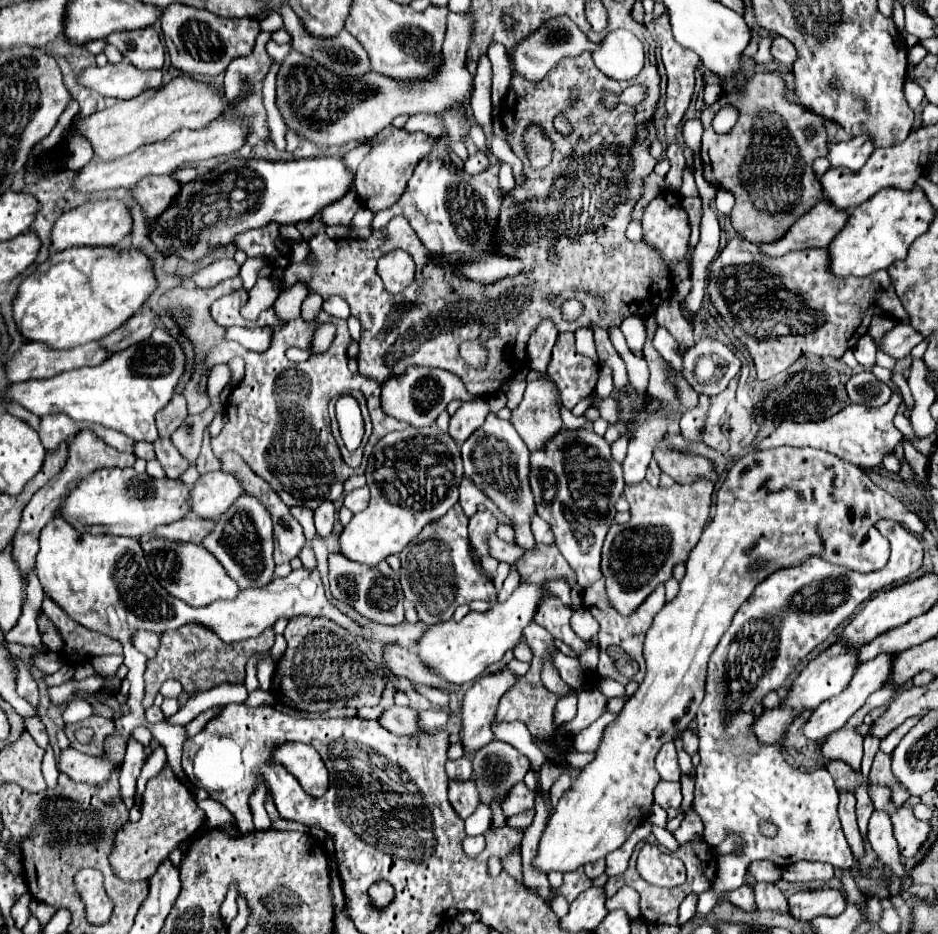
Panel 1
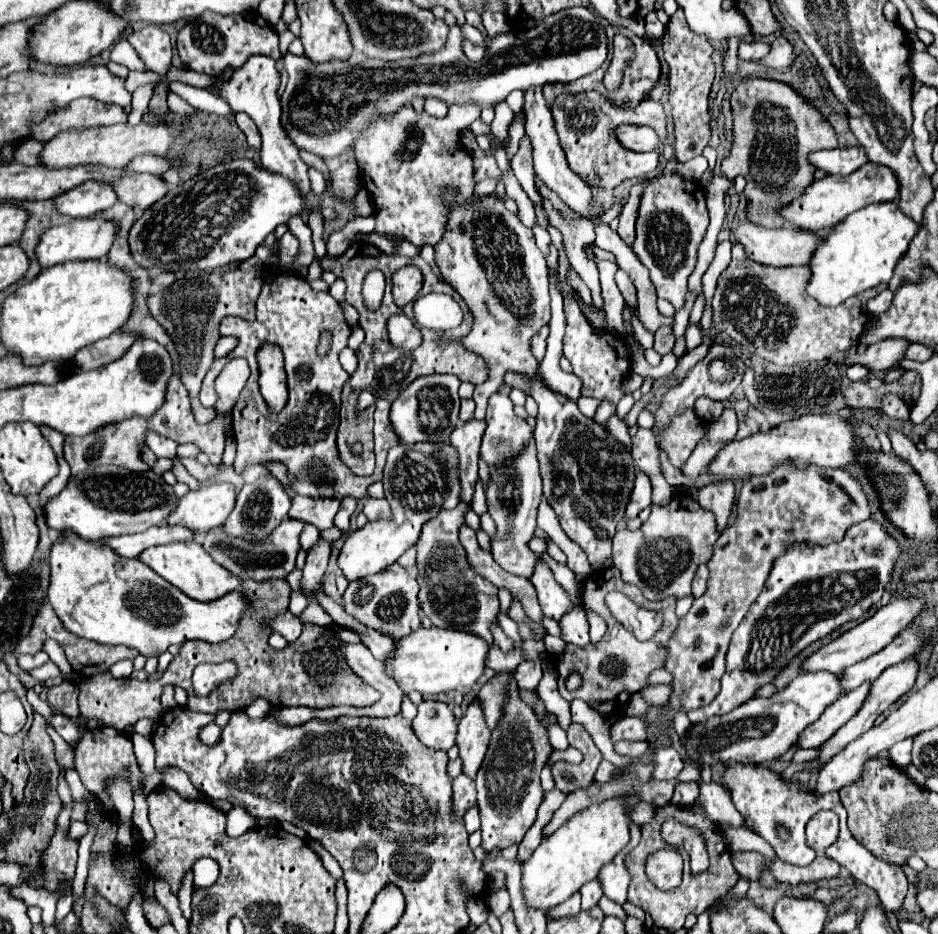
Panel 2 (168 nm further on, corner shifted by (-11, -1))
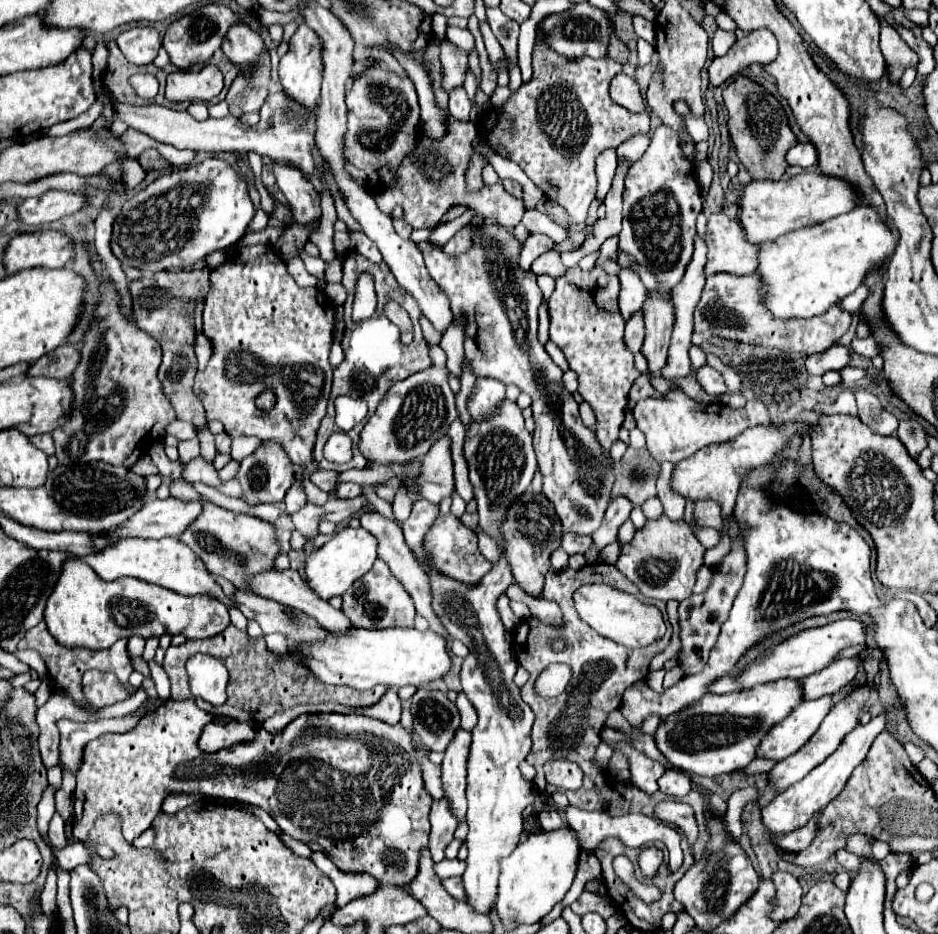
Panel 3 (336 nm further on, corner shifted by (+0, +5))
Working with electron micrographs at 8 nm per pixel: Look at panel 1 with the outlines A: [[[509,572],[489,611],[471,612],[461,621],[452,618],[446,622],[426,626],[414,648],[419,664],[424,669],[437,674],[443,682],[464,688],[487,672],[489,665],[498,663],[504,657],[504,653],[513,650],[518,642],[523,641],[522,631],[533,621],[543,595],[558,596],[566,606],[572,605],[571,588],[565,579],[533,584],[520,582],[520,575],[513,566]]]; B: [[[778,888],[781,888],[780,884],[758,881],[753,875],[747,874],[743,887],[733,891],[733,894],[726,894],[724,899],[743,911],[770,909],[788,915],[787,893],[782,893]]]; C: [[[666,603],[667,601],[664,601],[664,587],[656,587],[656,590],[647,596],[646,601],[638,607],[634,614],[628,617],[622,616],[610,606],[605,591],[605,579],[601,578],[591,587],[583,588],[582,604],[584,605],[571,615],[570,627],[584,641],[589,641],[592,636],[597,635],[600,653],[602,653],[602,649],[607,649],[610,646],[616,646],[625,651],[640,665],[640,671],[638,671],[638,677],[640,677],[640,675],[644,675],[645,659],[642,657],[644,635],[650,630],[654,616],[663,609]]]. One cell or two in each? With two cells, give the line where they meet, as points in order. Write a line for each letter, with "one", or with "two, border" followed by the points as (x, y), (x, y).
A: two, border (520, 582), (505, 601), (495, 602)
B: two, border (744, 884), (753, 894), (757, 908)
C: two, border (583, 605), (598, 624), (597, 634)

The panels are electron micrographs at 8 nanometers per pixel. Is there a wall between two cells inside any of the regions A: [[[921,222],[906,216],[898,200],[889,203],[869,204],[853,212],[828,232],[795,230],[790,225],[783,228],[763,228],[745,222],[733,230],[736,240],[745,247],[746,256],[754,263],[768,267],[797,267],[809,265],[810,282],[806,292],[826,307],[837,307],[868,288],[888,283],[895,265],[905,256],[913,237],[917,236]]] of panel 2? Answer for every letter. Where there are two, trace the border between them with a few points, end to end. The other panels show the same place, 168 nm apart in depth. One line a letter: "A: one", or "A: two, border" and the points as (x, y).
A: two, border (824, 232), (813, 249), (808, 264)

